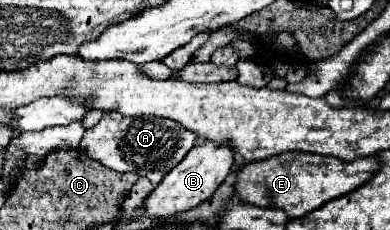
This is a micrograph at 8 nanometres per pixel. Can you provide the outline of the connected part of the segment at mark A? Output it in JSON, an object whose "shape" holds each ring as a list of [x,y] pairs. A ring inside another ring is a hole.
{"shape":[[[105,112],[101,122],[89,128],[83,134],[81,150],[87,152],[89,158],[97,160],[105,168],[115,172],[135,172],[137,176],[147,176],[155,186],[163,180],[175,164],[179,164],[187,152],[195,146],[197,134],[181,128],[181,124],[157,116],[141,116],[141,118],[127,118],[119,112]]]}

